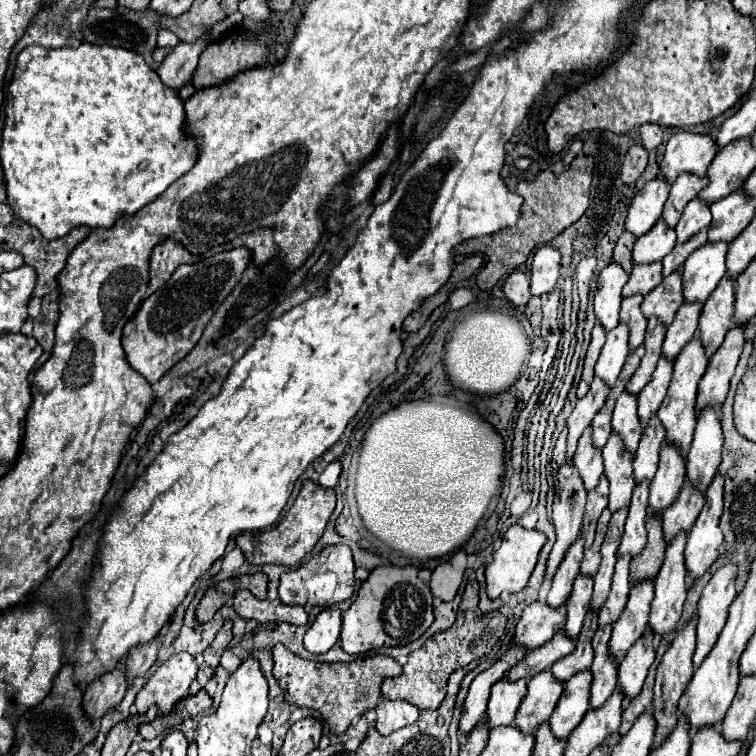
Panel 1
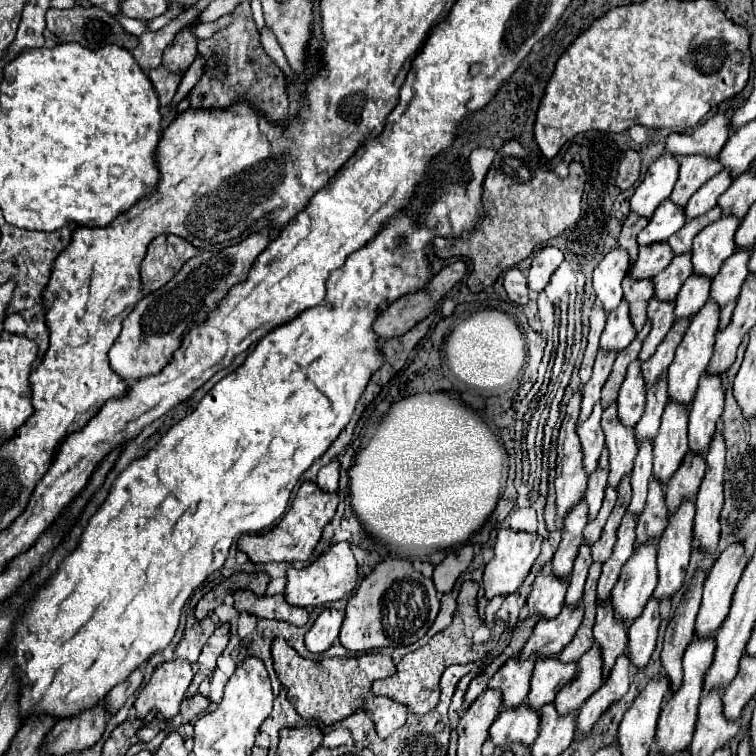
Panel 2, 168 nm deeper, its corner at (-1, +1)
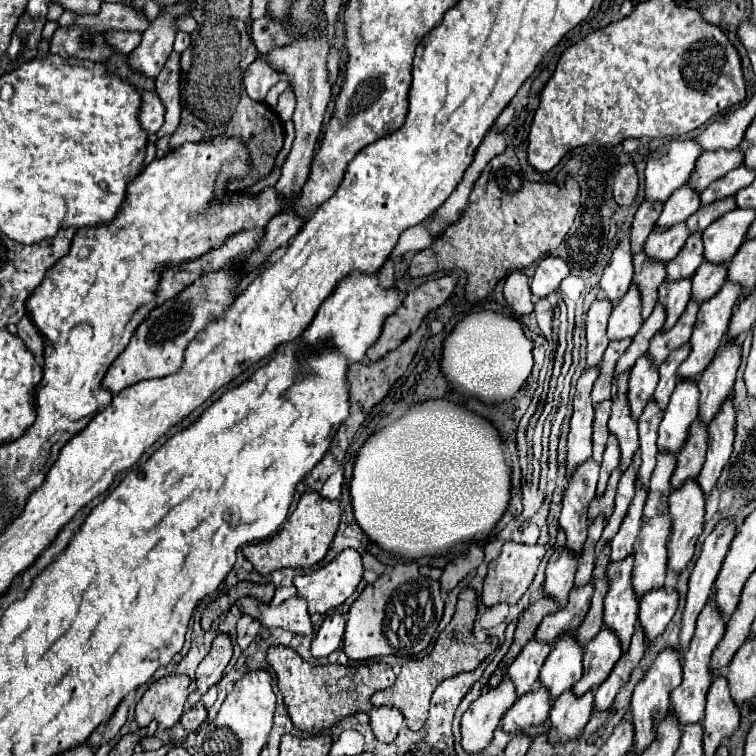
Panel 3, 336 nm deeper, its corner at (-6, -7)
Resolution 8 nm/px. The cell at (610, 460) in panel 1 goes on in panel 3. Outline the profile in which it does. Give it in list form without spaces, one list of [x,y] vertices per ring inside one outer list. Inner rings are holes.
[[[628,372],[616,374],[612,382],[612,416],[608,422],[610,432],[620,442],[620,470],[626,470],[630,466],[630,460],[638,448],[638,422],[630,414],[628,406]]]

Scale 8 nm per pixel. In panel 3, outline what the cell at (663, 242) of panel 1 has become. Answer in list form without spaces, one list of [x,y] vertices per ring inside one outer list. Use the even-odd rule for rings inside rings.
[[[688,184],[682,190],[674,192],[670,200],[664,202],[664,210],[658,218],[658,226],[674,226],[678,222],[686,222],[690,214],[694,214],[700,206],[700,192],[694,192]]]

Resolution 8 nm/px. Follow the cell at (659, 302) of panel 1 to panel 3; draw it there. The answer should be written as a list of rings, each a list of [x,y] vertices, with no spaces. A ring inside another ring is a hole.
[[[698,232],[698,236],[688,236],[688,240],[682,246],[682,250],[678,252],[678,256],[666,264],[668,280],[680,280],[680,278],[694,276],[694,272],[698,270],[702,260],[704,260],[704,256],[702,256],[702,232]]]

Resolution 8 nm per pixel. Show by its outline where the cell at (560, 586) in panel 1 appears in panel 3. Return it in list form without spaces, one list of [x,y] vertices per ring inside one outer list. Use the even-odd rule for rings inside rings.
[[[586,460],[580,464],[570,476],[564,490],[560,526],[566,532],[566,544],[572,552],[580,552],[586,532],[588,532],[588,502],[596,496],[596,480],[598,480],[600,464],[594,460]]]

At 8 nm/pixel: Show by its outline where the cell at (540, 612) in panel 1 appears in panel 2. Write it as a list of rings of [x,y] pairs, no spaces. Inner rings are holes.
[[[549,570],[539,572],[537,580],[533,582],[533,590],[527,598],[529,616],[537,616],[537,618],[545,618],[545,620],[555,618],[565,604],[567,584],[569,584],[567,578],[559,580]]]

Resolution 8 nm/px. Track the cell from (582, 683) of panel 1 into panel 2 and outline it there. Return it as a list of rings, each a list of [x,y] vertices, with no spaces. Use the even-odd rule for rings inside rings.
[[[595,644],[577,662],[577,674],[575,674],[575,678],[569,684],[565,684],[559,690],[557,698],[555,698],[555,708],[557,708],[557,712],[561,716],[575,714],[585,704],[585,700],[593,692],[597,692],[597,688],[601,688],[601,684],[603,684],[601,666],[603,666],[601,652],[599,652],[599,646]]]

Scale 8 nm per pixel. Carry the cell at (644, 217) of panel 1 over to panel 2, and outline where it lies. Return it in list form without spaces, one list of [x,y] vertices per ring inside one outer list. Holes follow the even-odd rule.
[[[663,154],[659,160],[655,160],[631,196],[631,212],[651,218],[657,206],[671,196],[671,190],[677,182],[677,168],[677,160],[669,154]]]

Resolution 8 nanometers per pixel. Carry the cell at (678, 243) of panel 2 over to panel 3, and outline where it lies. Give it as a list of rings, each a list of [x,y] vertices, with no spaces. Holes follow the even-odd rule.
[[[734,196],[726,198],[726,200],[716,200],[714,204],[708,204],[706,208],[700,208],[698,212],[694,212],[694,216],[690,216],[690,220],[686,220],[686,226],[690,232],[700,232],[706,230],[718,216],[734,210]]]

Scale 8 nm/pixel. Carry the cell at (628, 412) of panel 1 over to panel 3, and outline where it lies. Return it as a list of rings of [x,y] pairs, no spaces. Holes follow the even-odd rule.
[[[644,354],[634,368],[630,370],[630,388],[628,388],[628,400],[632,418],[640,418],[646,402],[652,398],[652,392],[658,384],[658,368],[652,364],[650,356]]]

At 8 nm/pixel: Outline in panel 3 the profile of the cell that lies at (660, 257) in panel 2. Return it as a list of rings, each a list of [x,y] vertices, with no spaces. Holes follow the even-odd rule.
[[[674,224],[674,228],[654,226],[654,232],[650,232],[650,236],[644,244],[644,252],[650,258],[666,264],[680,252],[680,248],[684,246],[688,236],[690,236],[690,232],[686,232],[686,224]]]

